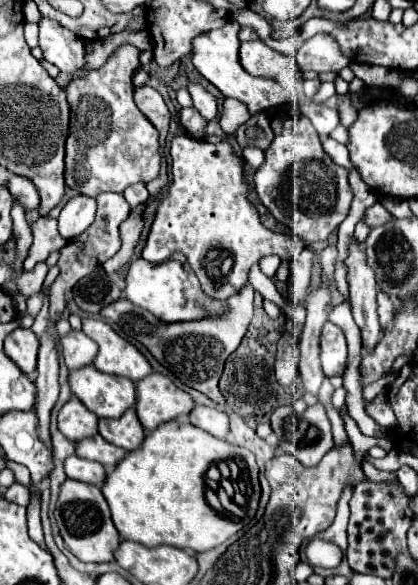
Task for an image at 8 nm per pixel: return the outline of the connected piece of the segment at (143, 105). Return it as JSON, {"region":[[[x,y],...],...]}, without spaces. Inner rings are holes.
{"region":[[[143,85],[143,87],[137,87],[135,89],[135,105],[139,107],[139,111],[157,127],[159,131],[159,141],[161,145],[165,145],[165,137],[167,137],[167,131],[169,131],[169,109],[161,97],[161,93],[149,85]]]}

